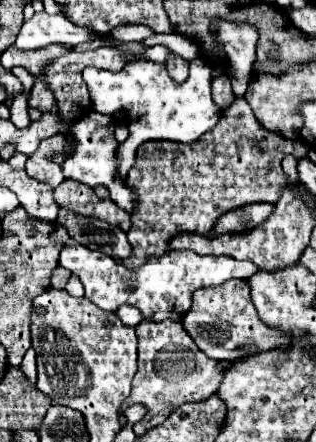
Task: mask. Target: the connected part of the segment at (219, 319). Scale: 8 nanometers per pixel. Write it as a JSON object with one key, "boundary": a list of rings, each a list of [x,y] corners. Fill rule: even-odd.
{"boundary":[[[229,279],[217,287],[201,287],[193,293],[193,305],[183,317],[183,327],[197,343],[197,347],[211,359],[233,361],[243,355],[267,351],[273,347],[287,347],[287,337],[281,331],[267,327],[255,313],[249,297],[249,283],[245,279]]]}

